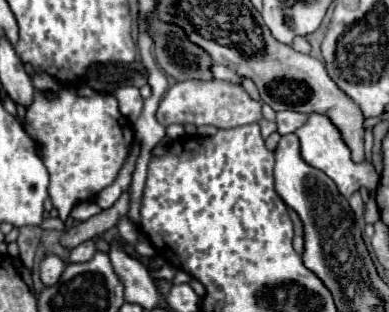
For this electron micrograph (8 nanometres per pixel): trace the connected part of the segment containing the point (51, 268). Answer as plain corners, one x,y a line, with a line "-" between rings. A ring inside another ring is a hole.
45,255
39,269
41,269
43,285
55,285
65,269
65,263
57,255

